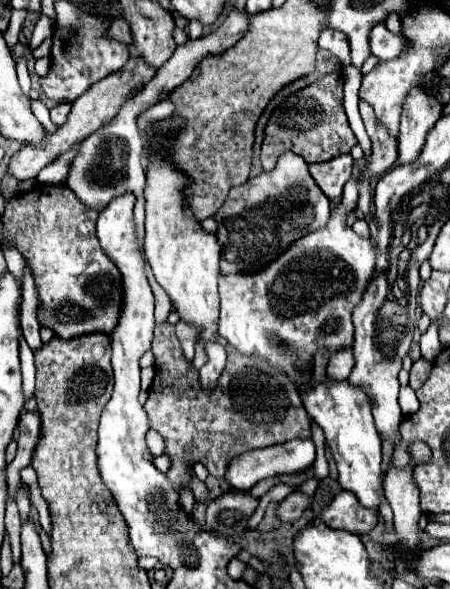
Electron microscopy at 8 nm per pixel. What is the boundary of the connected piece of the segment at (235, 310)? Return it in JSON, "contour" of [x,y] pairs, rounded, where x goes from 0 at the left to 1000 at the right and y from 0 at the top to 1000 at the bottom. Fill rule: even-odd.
{"contour":[[[780,304],[767,314],[762,334],[780,341],[776,358],[744,351],[736,358],[731,379],[696,396],[682,396],[647,413],[647,419],[607,440],[598,450],[567,463],[504,463],[487,470],[487,504],[491,504],[491,535],[487,535],[487,569],[500,572],[513,586],[522,586],[536,599],[562,599],[602,613],[602,620],[620,620],[651,647],[660,633],[651,633],[651,616],[691,620],[709,589],[727,589],[736,599],[762,586],[780,586],[784,579],[784,548],[780,531],[784,521],[802,511],[807,491],[824,474],[833,457],[833,426],[824,413],[784,396],[771,382],[771,365],[793,351],[793,321],[798,307]],[[593,565],[611,565],[624,572],[633,589],[616,589]]]}

